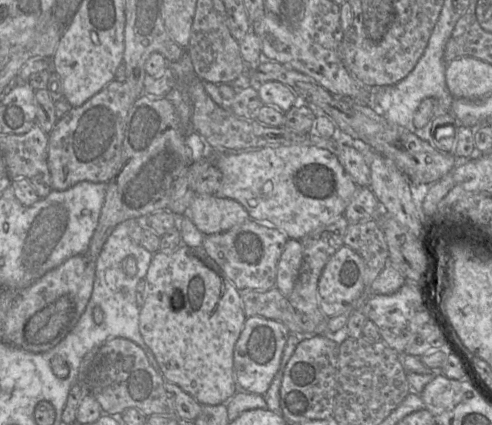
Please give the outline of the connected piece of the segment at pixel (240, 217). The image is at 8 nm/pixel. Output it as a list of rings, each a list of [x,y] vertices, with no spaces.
[[[202,194],[195,195],[184,215],[192,220],[194,225],[204,236],[228,231],[250,219],[245,208],[236,200],[221,198],[216,195]]]

